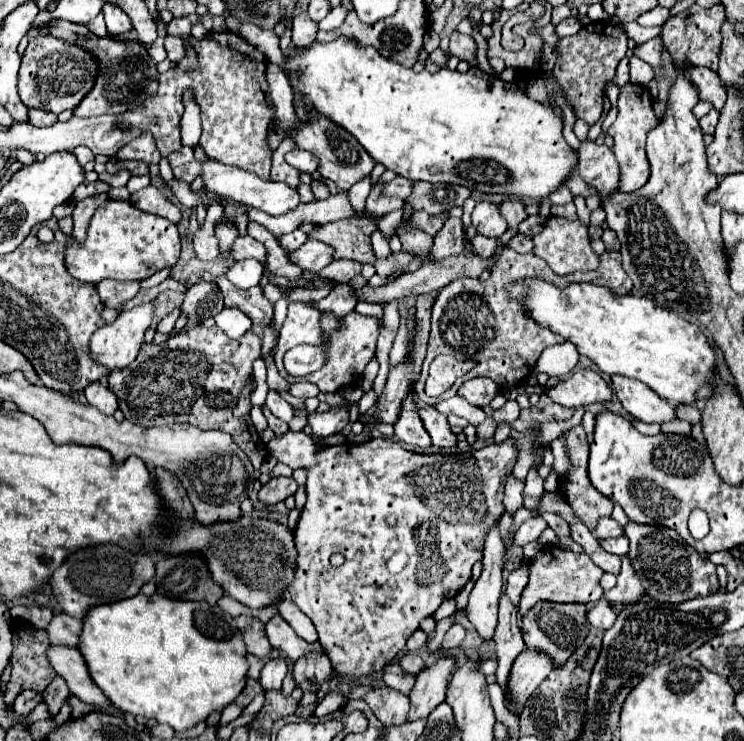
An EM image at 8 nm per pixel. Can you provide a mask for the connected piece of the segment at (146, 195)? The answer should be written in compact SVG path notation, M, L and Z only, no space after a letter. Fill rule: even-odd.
M154 185L142 189L140 193L130 195L130 203L132 203L134 207L140 207L140 211L156 213L156 215L166 217L174 224L177 224L177 221L182 219L180 209L174 205L158 187L154 187Z

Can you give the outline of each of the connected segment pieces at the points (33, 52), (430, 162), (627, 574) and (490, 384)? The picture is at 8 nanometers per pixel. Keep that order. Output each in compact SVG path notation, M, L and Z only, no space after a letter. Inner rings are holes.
M54 37L30 39L18 73L18 93L26 107L44 107L44 111L62 113L74 109L82 97L92 89L96 79L94 59L76 45L68 45Z
M340 37L332 43L314 43L312 47L306 47L300 51L300 55L296 55L294 59L288 59L286 63L286 71L290 77L296 77L296 89L302 91L306 95L304 103L302 105L294 105L296 107L296 115L298 119L306 119L310 109L318 111L320 115L326 115L330 117L336 125L348 129L358 141L360 145L372 155L374 161L382 163L386 169L392 169L396 171L398 175L402 177L408 177L410 181L428 181L428 183L454 183L454 185L464 185L468 189L478 189L482 193L504 193L504 195L516 195L516 197L522 197L522 199L542 199L542 197L548 197L550 193L554 193L558 187L562 187L562 183L576 171L576 151L572 147L568 147L568 143L564 141L562 137L562 119L556 115L556 111L548 105L548 103L538 103L538 101L532 101L524 91L520 91L520 87L516 83L504 83L500 77L492 77L484 71L480 71L476 65L470 65L470 69L466 73L460 73L460 71L450 71L448 67L442 67L438 73L430 75L428 71L420 71L420 73L414 73L412 69L404 69L404 67L396 67L396 61L390 61L386 57L382 57L378 51L374 51L374 47L366 47L366 45L360 45L360 43L354 43L346 37ZM298 69L302 71L302 75L298 77ZM486 165L500 165L504 169L510 171L510 181L504 183L504 185L494 185L494 183L480 183L480 181L474 181L470 177L472 169L476 171L478 167L486 169Z
M624 555L622 571L618 573L618 583L610 593L604 593L604 597L612 603L636 603L642 593L644 589L640 585L640 577L636 577L636 571L632 571L632 561Z
M476 377L470 379L466 383L462 383L462 387L458 389L458 395L462 395L466 401L470 401L472 405L490 405L490 401L500 393L500 385L488 377Z

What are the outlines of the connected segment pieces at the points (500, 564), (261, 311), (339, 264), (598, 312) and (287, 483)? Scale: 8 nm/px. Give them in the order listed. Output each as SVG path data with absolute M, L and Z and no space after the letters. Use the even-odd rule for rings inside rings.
M492 525L484 539L484 553L482 553L482 575L476 581L470 599L468 599L468 619L474 623L482 639L492 639L496 629L498 617L498 599L502 595L504 579L504 535L500 525Z
M226 275L214 279L220 291L224 293L224 303L226 307L236 307L244 315L252 319L254 325L258 327L270 327L274 321L274 305L264 297L264 291L260 285L250 287L250 289L238 289L232 285Z
M340 259L334 260L319 272L305 270L302 272L302 277L312 279L312 277L320 275L320 277L332 278L339 284L348 284L354 276L361 273L362 267L363 265L358 261Z
M540 279L512 285L508 287L508 295L514 299L526 297L526 309L540 325L550 327L574 343L602 373L614 375L612 387L622 407L638 421L658 425L674 421L674 405L694 405L698 401L696 391L714 377L716 353L702 329L672 311L656 307L650 299L634 295L610 297L606 287L590 283L572 283L566 289L558 289Z
M272 477L266 485L262 485L258 497L266 505L274 505L278 501L284 501L288 495L294 495L298 489L298 483L294 477Z

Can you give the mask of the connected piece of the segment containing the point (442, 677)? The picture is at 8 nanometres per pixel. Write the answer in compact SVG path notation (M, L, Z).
M446 653L440 655L430 667L426 667L418 677L416 685L410 693L410 713L408 721L416 721L420 717L426 717L444 701L448 679L452 677L452 671L456 669L456 655Z

